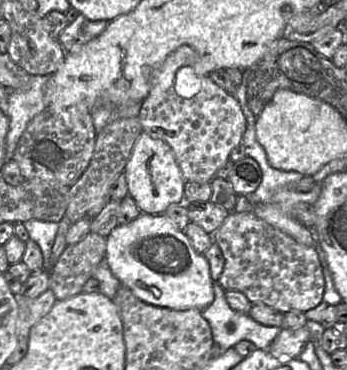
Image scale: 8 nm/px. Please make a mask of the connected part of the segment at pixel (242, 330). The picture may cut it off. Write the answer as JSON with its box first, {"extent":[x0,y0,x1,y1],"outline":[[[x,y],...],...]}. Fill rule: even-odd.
{"extent":[201,282,282,351],"outline":[[[217,282],[213,290],[214,301],[201,310],[201,314],[210,325],[215,346],[226,351],[239,341],[247,340],[257,349],[268,349],[282,328],[264,326],[247,314],[233,310],[225,298],[225,289]]]}

